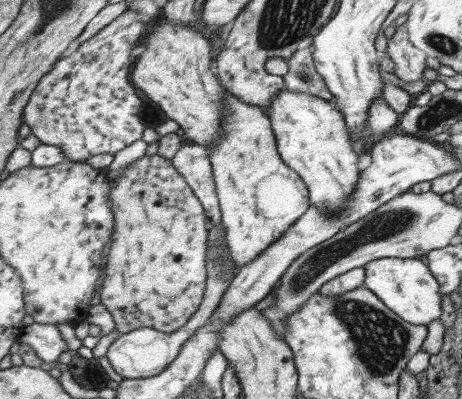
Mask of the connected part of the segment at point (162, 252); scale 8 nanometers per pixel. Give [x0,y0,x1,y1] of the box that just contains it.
[97,154,209,333]

